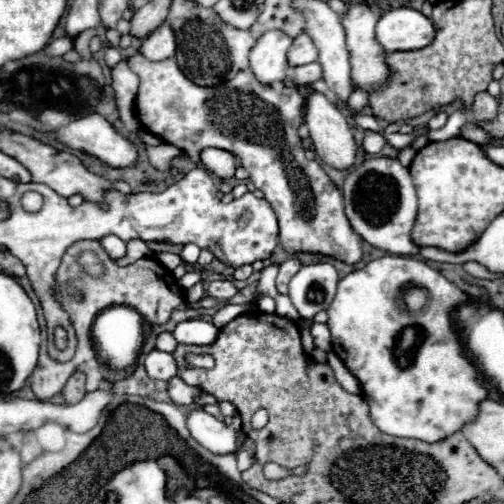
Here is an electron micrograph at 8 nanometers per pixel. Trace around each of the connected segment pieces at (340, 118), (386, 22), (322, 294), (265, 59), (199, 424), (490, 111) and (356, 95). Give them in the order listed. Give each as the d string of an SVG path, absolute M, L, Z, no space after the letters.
M312 92L306 98L306 112L304 112L304 122L310 130L310 138L314 144L316 154L320 156L322 162L338 168L338 170L346 170L354 166L354 156L356 156L356 142L350 130L350 124L346 120L346 114L336 108L322 92Z
M394 8L382 14L376 24L376 40L386 52L418 50L432 42L434 24L412 8Z
M310 264L302 266L290 280L290 300L298 310L300 318L312 320L320 310L326 310L334 300L338 274L332 264Z
M270 30L258 38L256 46L250 52L250 70L256 74L256 80L260 84L270 86L274 82L286 80L290 70L286 52L290 44L292 38L278 30Z
M194 410L188 414L188 430L194 440L214 454L230 454L238 448L238 434L232 426L226 426L222 420L210 416L208 412Z
M480 92L476 94L474 102L472 102L472 114L474 120L492 120L498 112L498 100L494 96L490 96L488 92Z
M356 88L356 90L350 94L348 104L350 104L350 110L352 110L352 112L360 112L360 110L368 104L368 94L366 94L364 90Z

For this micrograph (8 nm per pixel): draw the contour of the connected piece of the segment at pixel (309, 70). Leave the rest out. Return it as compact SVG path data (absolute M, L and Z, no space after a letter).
M310 62L294 68L294 84L298 86L306 86L318 78L322 78L322 66L318 62Z

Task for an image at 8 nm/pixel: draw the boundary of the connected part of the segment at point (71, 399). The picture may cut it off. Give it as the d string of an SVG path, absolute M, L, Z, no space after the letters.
M74 372L70 378L68 378L68 382L66 382L66 386L64 386L64 390L62 390L62 396L64 396L64 400L66 400L66 404L76 404L76 402L80 402L80 398L84 398L84 394L86 394L86 390L84 390L84 374L82 372Z

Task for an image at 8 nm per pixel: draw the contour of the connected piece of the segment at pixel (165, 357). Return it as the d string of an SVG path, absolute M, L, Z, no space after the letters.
M152 350L152 352L146 356L144 368L146 368L146 374L148 374L152 380L168 382L170 378L176 376L176 362L174 362L172 354L166 354L166 352L160 352L160 350Z

